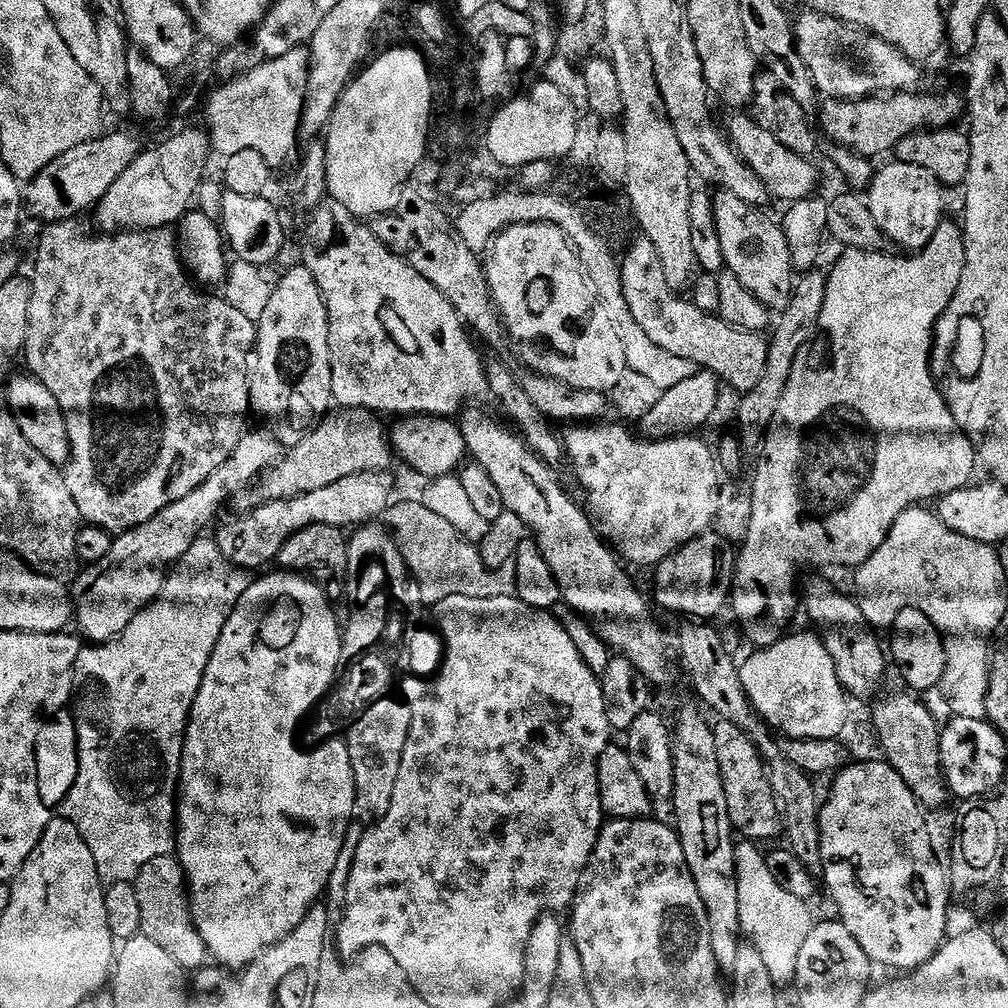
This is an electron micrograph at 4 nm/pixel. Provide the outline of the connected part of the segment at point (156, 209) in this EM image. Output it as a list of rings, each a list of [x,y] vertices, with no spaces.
[[[188,128],[169,138],[157,148],[141,151],[130,165],[106,190],[94,209],[96,224],[101,233],[119,234],[133,230],[168,228],[179,222],[197,199],[200,185],[205,183],[204,167],[210,157],[210,141],[207,131]]]

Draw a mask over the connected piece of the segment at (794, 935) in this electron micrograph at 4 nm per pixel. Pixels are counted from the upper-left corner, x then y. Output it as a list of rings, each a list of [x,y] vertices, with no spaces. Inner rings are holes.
[[[752,842],[736,844],[736,881],[738,882],[738,918],[743,939],[762,954],[766,962],[766,970],[770,970],[770,978],[778,986],[793,981],[798,966],[798,950],[802,950],[802,942],[806,942],[806,934],[810,934],[814,917],[803,900],[794,898],[790,890],[782,890],[778,882],[770,874],[764,861],[765,853],[759,852]]]

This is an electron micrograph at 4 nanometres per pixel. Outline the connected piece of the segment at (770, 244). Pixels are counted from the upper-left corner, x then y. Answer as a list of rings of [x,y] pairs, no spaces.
[[[717,191],[712,201],[714,208],[714,222],[718,224],[718,239],[722,242],[722,258],[724,267],[732,272],[758,302],[762,302],[773,313],[779,314],[792,297],[794,283],[794,269],[790,258],[790,246],[786,246],[786,234],[779,223],[776,224],[755,204],[742,202],[742,198],[734,198],[734,194]]]

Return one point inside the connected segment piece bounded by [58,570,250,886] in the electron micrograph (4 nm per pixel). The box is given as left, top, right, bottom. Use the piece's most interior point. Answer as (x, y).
(138, 691)

